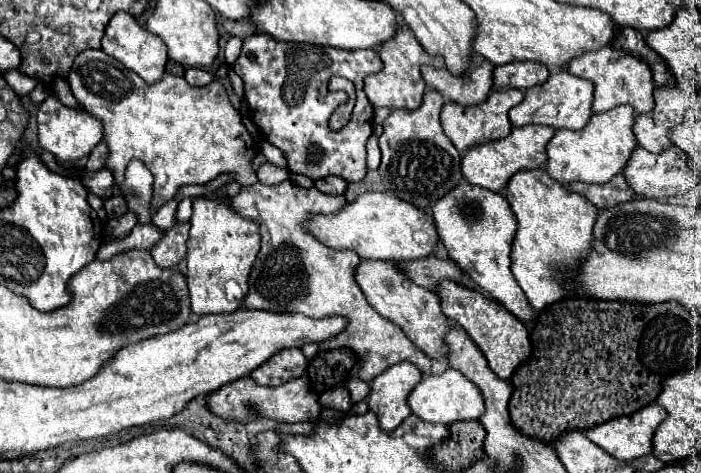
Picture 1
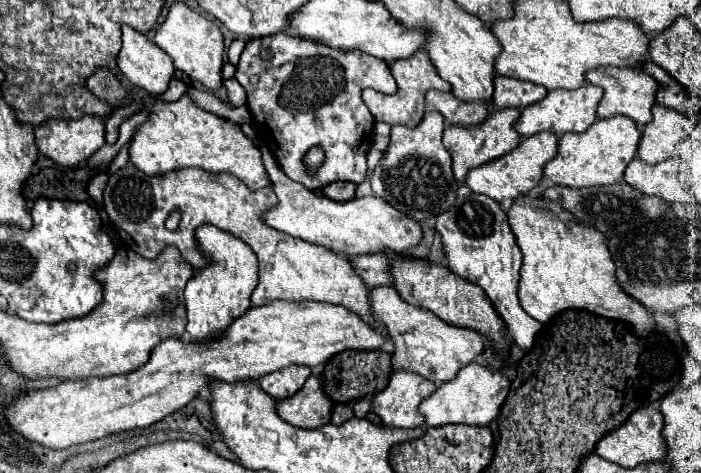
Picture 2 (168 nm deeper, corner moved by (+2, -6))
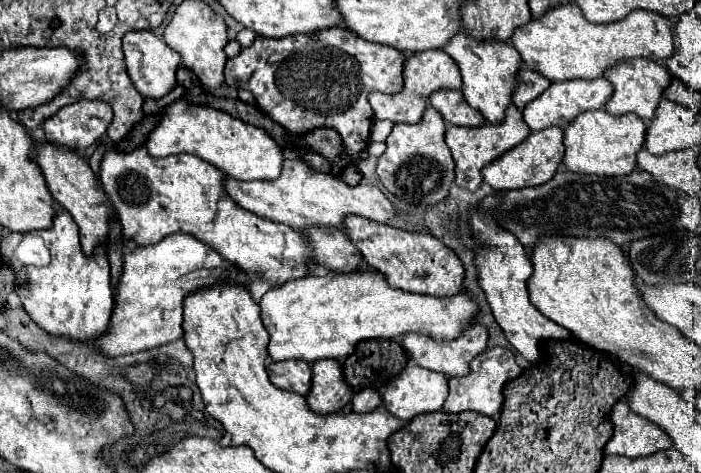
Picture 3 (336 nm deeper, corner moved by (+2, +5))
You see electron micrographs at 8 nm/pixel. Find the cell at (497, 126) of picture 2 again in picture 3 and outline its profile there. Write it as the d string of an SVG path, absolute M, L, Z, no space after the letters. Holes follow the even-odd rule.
M513 105L507 109L507 117L499 125L485 123L477 129L449 127L445 133L445 139L447 139L447 145L449 145L453 159L455 159L455 185L465 187L469 191L477 191L483 183L481 169L487 167L489 163L493 163L495 159L499 159L503 153L507 153L509 149L513 149L521 141L525 141L529 137L529 133L531 133L531 129L525 125L521 111L517 111Z

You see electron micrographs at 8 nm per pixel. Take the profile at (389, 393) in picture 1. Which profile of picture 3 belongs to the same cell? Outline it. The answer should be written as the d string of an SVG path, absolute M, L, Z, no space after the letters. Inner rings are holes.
M409 363L389 385L387 391L383 393L383 405L397 417L401 417L403 421L411 421L413 417L421 415L421 413L433 413L439 411L447 399L449 393L449 385L447 385L447 377L443 373L437 371L429 371L423 369L415 363Z

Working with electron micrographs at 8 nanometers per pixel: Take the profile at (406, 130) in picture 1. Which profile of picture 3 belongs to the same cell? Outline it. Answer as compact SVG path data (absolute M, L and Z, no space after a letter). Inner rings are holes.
M427 107L423 113L423 119L415 125L407 125L407 123L397 123L391 131L391 135L387 137L387 151L379 157L379 165L377 165L377 175L381 179L381 183L385 185L387 191L391 191L395 197L413 203L413 205L435 205L439 201L443 201L449 195L449 187L453 183L453 173L455 163L451 157L451 151L445 143L445 121L441 117L441 113L437 113L437 109Z

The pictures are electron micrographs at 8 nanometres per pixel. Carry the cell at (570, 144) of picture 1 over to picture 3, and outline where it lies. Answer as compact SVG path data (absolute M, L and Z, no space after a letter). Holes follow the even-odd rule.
M587 111L581 113L571 125L565 129L565 157L563 163L573 173L591 173L603 177L629 175L637 169L635 155L641 151L645 141L645 123L641 117L627 113L621 117L609 115L607 111Z

